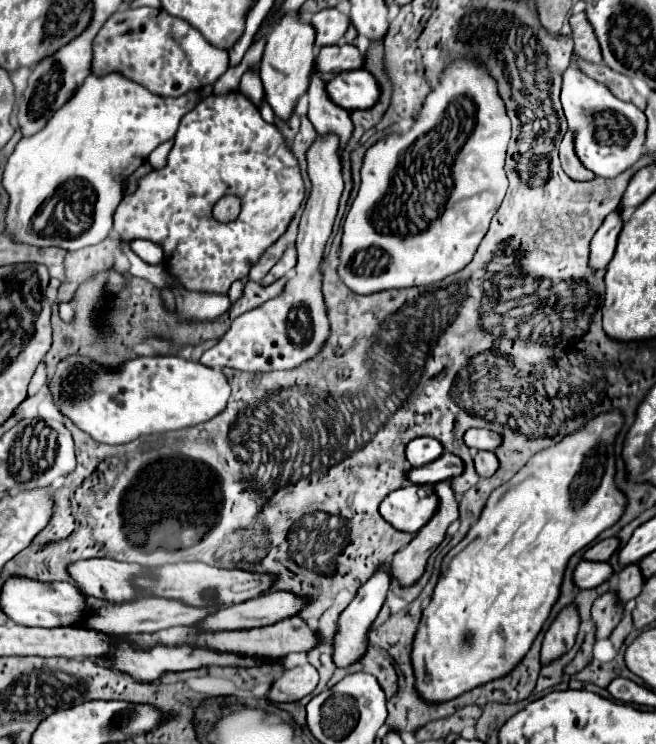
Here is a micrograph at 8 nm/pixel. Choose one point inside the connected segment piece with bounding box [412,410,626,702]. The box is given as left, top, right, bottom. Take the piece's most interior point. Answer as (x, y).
(497, 587)

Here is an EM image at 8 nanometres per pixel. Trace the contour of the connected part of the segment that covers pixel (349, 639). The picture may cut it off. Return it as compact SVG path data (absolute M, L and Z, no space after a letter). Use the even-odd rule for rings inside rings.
M380 566L374 576L358 590L356 598L350 602L350 606L340 614L340 626L338 626L338 634L336 634L336 642L334 642L334 664L338 668L346 668L350 664L354 664L356 660L362 658L362 654L366 652L366 640L368 640L368 628L374 622L374 618L378 616L384 600L386 600L386 592L392 584L390 578L390 568L388 566Z

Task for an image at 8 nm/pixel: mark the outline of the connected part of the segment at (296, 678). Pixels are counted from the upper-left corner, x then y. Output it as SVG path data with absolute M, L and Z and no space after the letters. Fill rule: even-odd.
M298 666L288 670L280 680L272 684L270 700L272 702L298 702L308 696L318 684L318 672L314 666Z

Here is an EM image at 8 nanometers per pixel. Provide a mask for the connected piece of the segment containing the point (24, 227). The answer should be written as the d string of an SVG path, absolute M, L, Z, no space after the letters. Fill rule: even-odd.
M108 74L108 76L88 76L84 80L84 84L78 88L78 92L48 120L46 128L40 130L38 134L30 136L30 138L22 138L14 152L10 154L8 162L6 162L6 168L4 168L4 176L2 176L2 186L4 190L8 192L8 208L6 208L6 228L4 228L4 234L8 234L10 238L14 238L14 242L26 242L28 246L38 246L38 248L46 248L46 246L56 246L56 248L62 248L66 252L74 252L74 250L80 250L80 248L86 248L86 246L94 246L98 242L102 242L104 238L108 238L110 234L110 228L112 228L112 214L118 206L118 202L122 200L124 192L122 192L122 184L124 180L134 174L142 164L144 160L148 158L148 154L162 142L174 138L176 130L178 130L178 124L182 120L184 114L188 114L190 110L196 108L196 104L202 100L200 92L194 92L194 94L182 94L178 98L166 98L166 96L158 96L158 94L150 94L150 90L146 90L144 86L138 86L134 82L130 82L128 78L120 76L120 74Z

